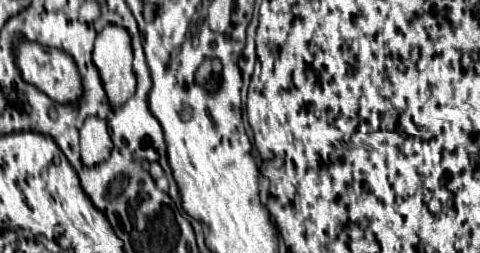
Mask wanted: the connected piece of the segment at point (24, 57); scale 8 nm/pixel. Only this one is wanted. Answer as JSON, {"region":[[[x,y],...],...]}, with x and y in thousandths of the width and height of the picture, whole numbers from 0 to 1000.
{"region":[[[42,162],[33,186],[33,257],[42,265],[46,312],[54,328],[75,336],[83,360],[92,360],[104,391],[113,391],[125,415],[154,407],[158,391],[171,383],[171,312],[167,312],[163,265],[154,249],[154,233],[129,194],[104,194],[83,170]]]}

